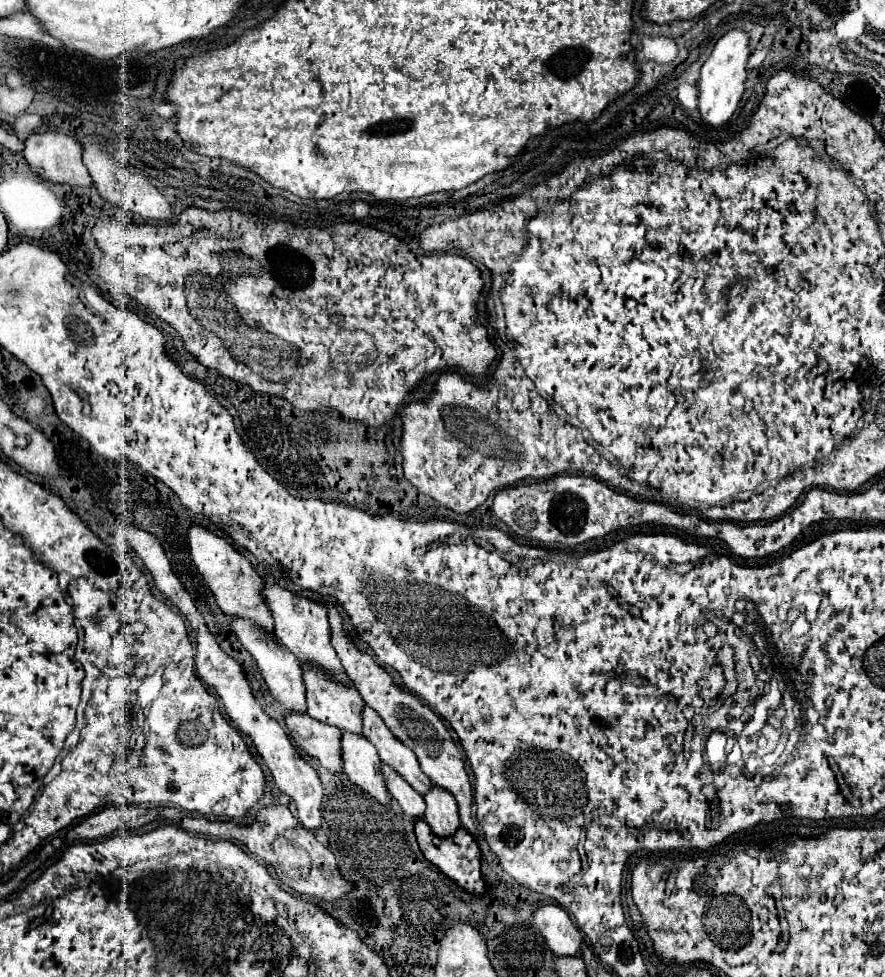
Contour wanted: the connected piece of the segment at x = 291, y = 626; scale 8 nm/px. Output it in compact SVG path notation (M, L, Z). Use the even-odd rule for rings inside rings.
M269 582L263 584L261 596L263 596L263 600L265 600L265 604L273 616L275 636L281 640L281 644L285 644L297 656L297 660L301 664L309 662L309 664L321 666L335 680L349 680L339 658L337 658L337 652L333 650L333 646L329 642L329 620L327 620L327 612L325 612L323 604L309 600L307 596L299 596L299 594L287 590L283 586L269 584Z

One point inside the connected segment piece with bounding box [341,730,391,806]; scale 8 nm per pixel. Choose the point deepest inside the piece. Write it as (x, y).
(360, 761)

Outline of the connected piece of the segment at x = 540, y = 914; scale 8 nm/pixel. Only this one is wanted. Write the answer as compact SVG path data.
M539 906L533 912L533 922L555 956L579 956L581 932L561 906Z

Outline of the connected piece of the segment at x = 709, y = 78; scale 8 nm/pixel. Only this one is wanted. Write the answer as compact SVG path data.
M729 30L725 36L721 36L707 58L707 62L701 68L701 78L697 82L699 88L699 114L703 122L709 126L723 126L729 122L733 112L737 110L737 104L741 100L741 94L745 90L747 80L747 60L749 60L749 36L741 30Z

